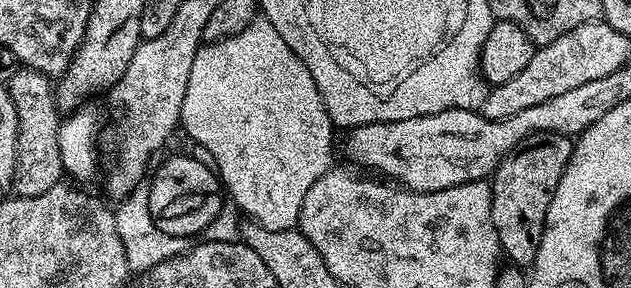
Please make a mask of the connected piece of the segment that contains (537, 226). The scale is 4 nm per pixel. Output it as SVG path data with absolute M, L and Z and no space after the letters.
M534 133L501 160L501 166L491 178L491 215L501 252L518 267L533 266L535 255L539 255L547 211L555 187L559 187L559 179L563 179L563 171L573 154L573 142L574 138L564 133Z

